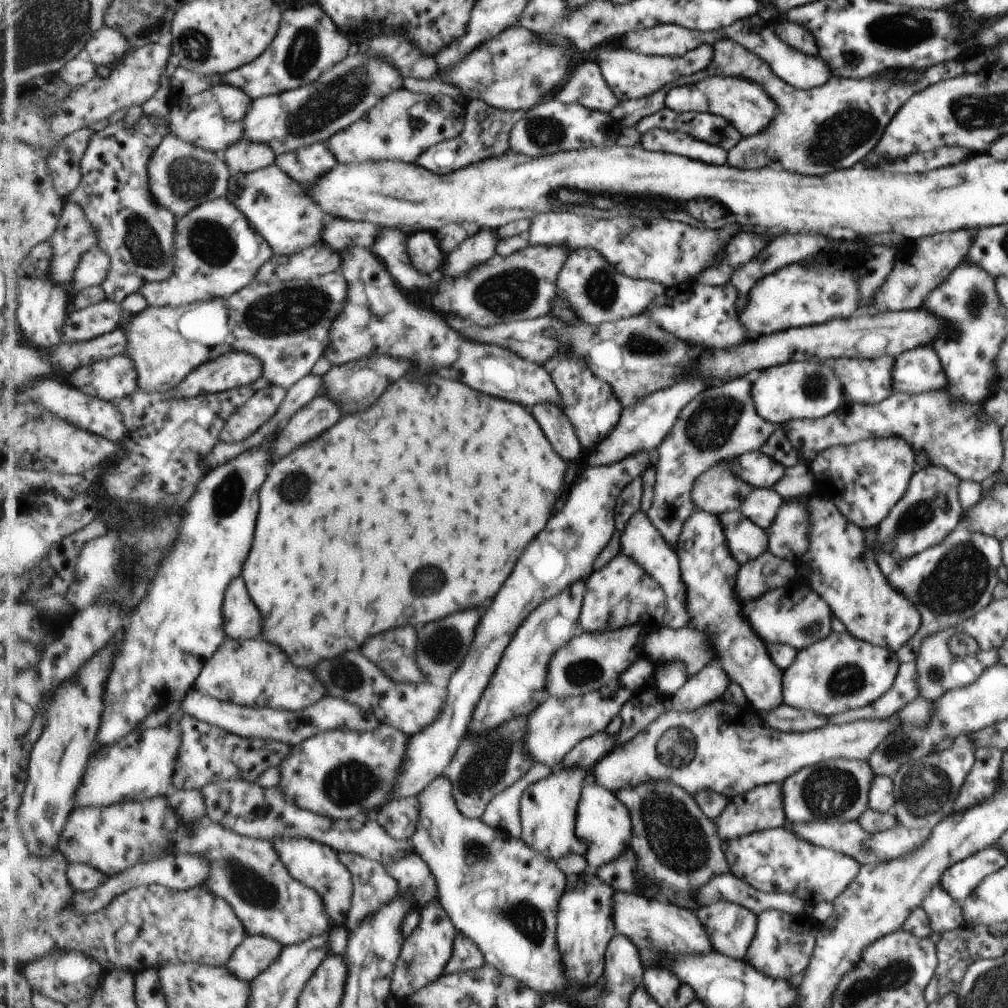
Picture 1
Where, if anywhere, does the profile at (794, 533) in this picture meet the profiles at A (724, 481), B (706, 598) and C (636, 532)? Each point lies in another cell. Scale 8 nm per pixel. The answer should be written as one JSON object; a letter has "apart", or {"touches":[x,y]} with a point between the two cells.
{"A":"apart","B":"apart","C":"apart"}

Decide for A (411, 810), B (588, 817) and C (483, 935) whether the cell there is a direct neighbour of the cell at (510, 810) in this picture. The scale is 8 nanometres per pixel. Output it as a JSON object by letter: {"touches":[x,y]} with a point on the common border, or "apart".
{"A":"apart","B":"apart","C":{"touches":[498,829]}}

